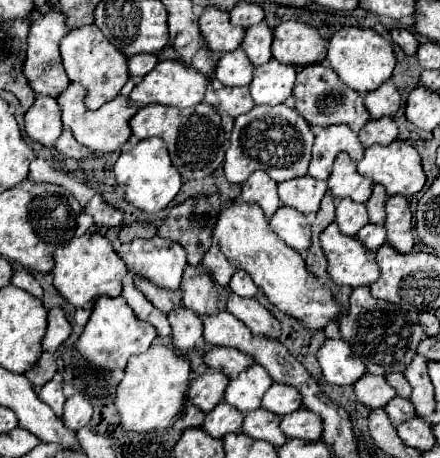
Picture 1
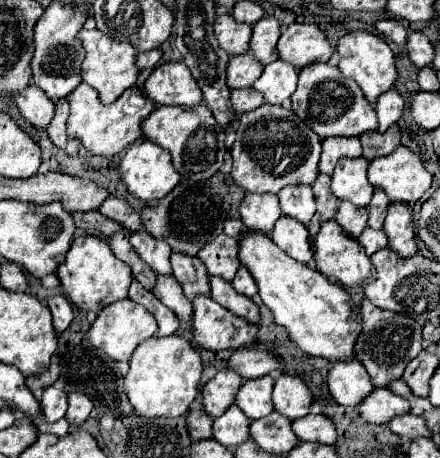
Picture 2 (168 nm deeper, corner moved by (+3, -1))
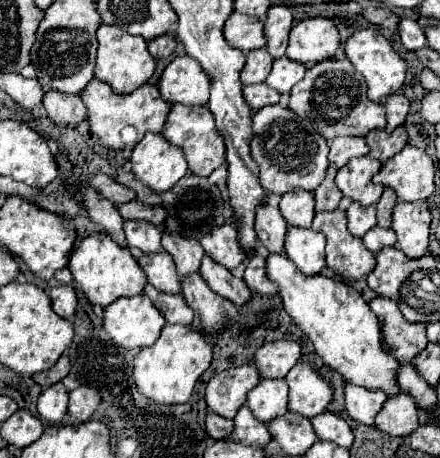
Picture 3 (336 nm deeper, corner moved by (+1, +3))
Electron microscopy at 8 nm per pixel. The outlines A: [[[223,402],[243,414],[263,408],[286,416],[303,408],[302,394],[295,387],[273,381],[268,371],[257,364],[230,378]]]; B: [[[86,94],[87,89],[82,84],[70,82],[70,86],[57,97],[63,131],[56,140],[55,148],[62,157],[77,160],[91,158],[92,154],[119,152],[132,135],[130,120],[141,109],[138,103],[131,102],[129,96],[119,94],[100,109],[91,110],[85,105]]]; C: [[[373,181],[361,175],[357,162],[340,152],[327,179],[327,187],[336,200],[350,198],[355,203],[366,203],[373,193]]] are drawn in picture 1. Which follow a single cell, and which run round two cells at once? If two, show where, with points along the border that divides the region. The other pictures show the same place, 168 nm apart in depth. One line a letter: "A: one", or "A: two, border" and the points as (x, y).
A: two, border (275, 382), (263, 394), (261, 398), (262, 407)
B: two, border (63, 128), (67, 128), (73, 137), (92, 153)
C: one

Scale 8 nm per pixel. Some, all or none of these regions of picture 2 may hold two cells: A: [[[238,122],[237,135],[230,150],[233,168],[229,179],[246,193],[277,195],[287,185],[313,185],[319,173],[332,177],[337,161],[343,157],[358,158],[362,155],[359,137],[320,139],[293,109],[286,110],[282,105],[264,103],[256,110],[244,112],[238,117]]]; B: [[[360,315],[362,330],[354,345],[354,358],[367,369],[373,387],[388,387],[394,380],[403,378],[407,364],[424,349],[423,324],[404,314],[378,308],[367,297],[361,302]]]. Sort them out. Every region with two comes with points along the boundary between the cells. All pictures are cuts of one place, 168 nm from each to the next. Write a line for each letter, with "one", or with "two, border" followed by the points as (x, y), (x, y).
A: two, border (322, 139), (317, 162), (319, 172)
B: one

